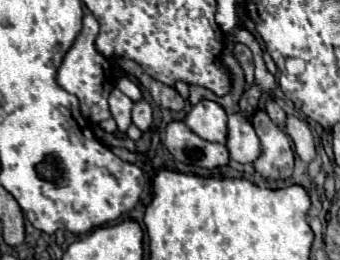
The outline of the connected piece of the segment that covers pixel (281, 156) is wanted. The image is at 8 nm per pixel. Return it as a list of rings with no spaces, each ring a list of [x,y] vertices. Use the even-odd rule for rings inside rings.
[[[257,111],[251,117],[251,125],[255,127],[263,145],[263,155],[255,161],[255,171],[263,179],[287,181],[293,173],[293,149],[289,137],[285,131],[275,127],[265,111]]]

